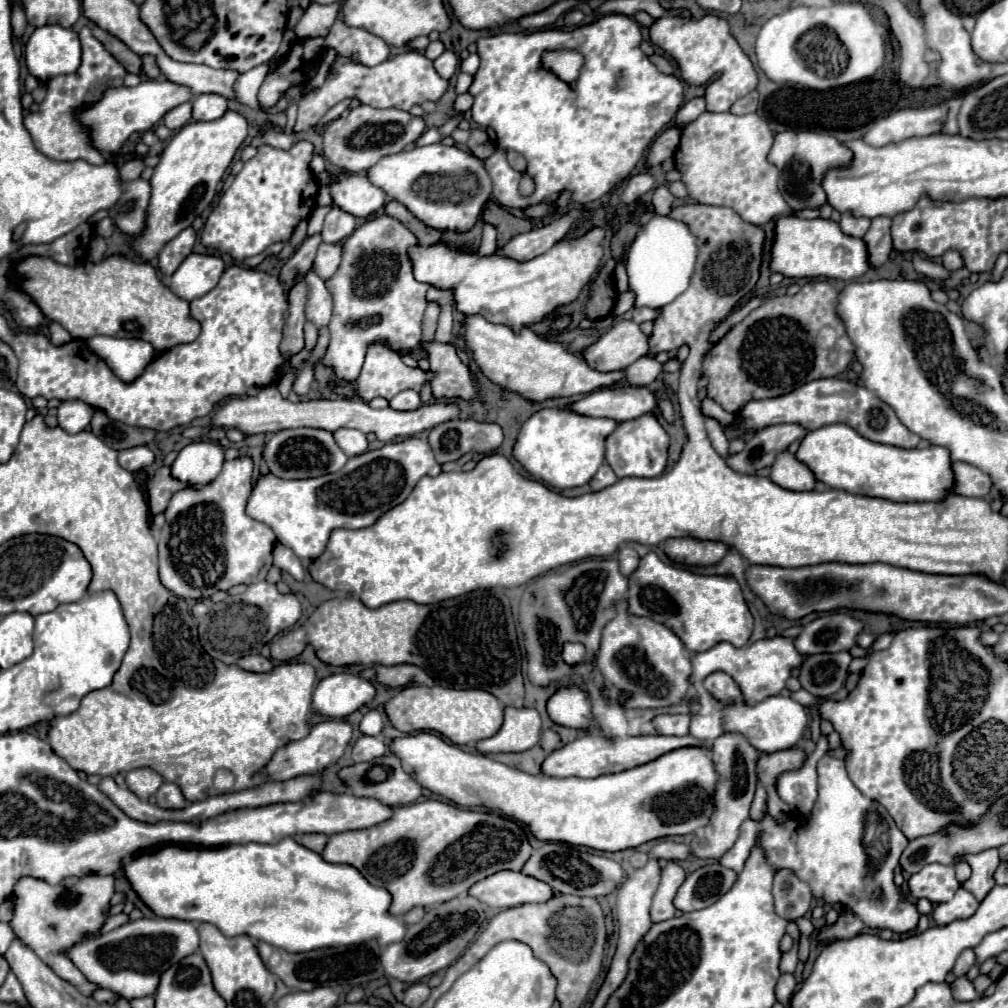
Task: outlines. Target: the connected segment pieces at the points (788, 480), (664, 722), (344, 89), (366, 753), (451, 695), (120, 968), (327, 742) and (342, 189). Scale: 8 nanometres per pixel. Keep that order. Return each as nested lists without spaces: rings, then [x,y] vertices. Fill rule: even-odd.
[[[782,452],[776,456],[772,464],[772,474],[770,480],[776,482],[778,486],[784,486],[786,490],[814,490],[816,478],[812,470],[796,460],[794,454]]]
[[[662,714],[658,718],[654,718],[654,726],[658,730],[658,734],[666,734],[666,736],[686,736],[688,734],[688,726],[690,726],[692,716],[690,714]]]
[[[408,50],[402,52],[378,66],[364,66],[356,64],[350,58],[338,58],[332,64],[330,74],[326,76],[326,82],[322,88],[306,94],[298,102],[298,120],[294,126],[294,132],[310,130],[314,124],[320,122],[320,118],[338,102],[344,98],[358,100],[360,104],[372,106],[372,108],[398,108],[398,110],[410,110],[416,104],[422,104],[426,100],[436,102],[448,88],[448,80],[438,76],[438,72],[432,66],[432,60],[428,60],[422,52]]]
[[[360,736],[360,740],[352,748],[354,762],[370,762],[374,758],[380,758],[386,754],[386,746],[376,736]]]
[[[420,684],[406,686],[396,696],[392,696],[384,704],[384,708],[390,724],[396,730],[404,734],[412,734],[420,730],[436,730],[438,734],[446,736],[450,742],[458,746],[474,744],[478,740],[484,740],[496,734],[502,726],[502,710],[504,710],[502,702],[486,690],[478,690],[478,688],[454,690],[445,686],[428,688]]]
[[[140,918],[98,938],[76,942],[66,950],[66,956],[88,978],[88,982],[132,1000],[152,996],[160,974],[174,962],[194,952],[198,952],[196,924],[174,918]]]
[[[324,720],[312,726],[306,738],[298,742],[290,742],[288,746],[280,748],[270,760],[270,764],[262,770],[262,774],[266,776],[266,780],[288,780],[300,774],[314,774],[326,770],[344,754],[350,738],[352,738],[352,724],[348,720]]]
[[[320,172],[316,174],[320,186],[328,186],[332,200],[344,212],[356,218],[368,218],[378,214],[386,204],[386,194],[378,186],[368,182],[366,174],[346,174],[346,172]]]

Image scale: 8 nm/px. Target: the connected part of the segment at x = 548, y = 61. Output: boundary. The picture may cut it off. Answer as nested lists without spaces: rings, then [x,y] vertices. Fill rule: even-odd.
[[[546,50],[542,54],[542,66],[562,82],[568,82],[568,86],[574,86],[584,66],[584,56],[578,50]]]

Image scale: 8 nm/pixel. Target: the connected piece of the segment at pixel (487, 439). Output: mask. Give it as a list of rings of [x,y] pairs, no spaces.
[[[448,420],[440,426],[434,426],[428,434],[432,452],[440,464],[458,460],[462,454],[466,454],[470,450],[482,452],[482,454],[496,452],[498,446],[502,444],[502,438],[504,438],[502,428],[498,424],[482,424],[482,422],[474,422],[474,420]]]

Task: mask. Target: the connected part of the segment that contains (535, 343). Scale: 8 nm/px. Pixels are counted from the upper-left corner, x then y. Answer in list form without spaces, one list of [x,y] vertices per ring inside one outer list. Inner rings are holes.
[[[464,316],[464,340],[484,376],[488,376],[500,388],[520,394],[528,402],[590,394],[594,390],[608,388],[626,380],[624,370],[598,372],[586,364],[582,354],[570,352],[560,342],[546,340],[530,328],[514,334],[508,326],[490,324],[482,316]]]

